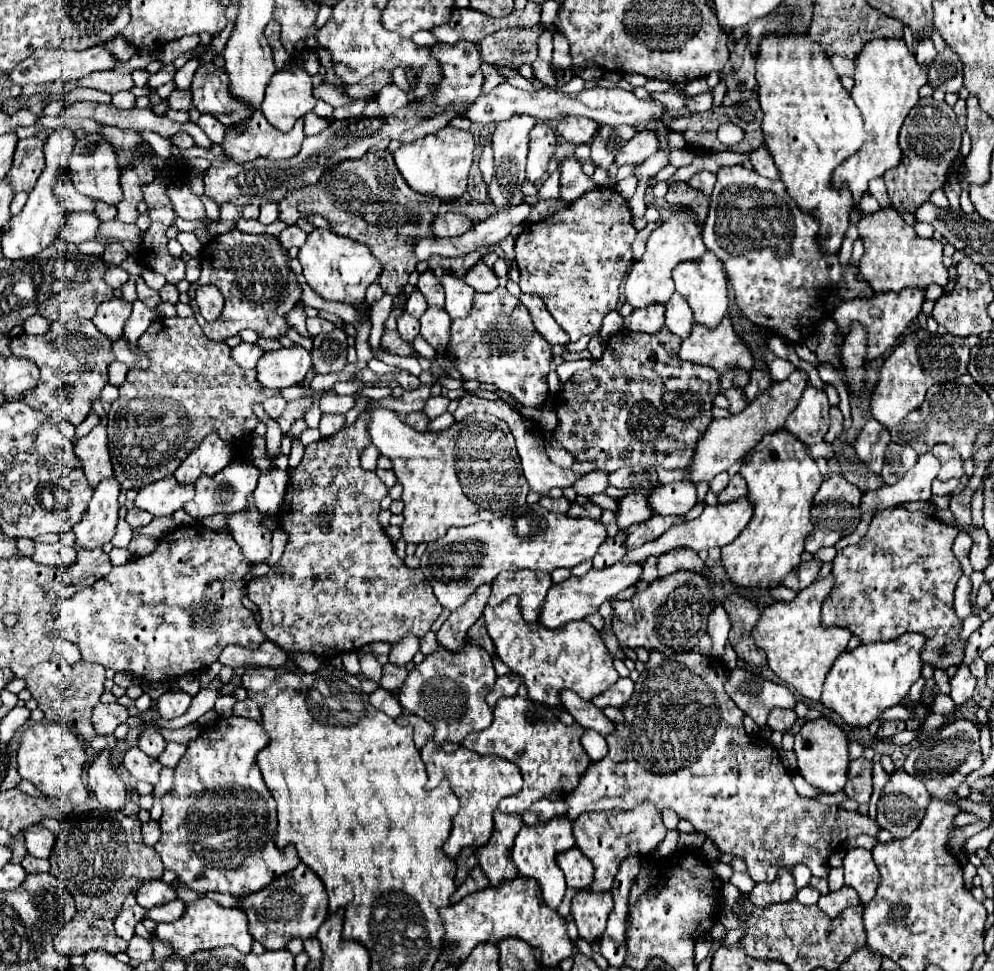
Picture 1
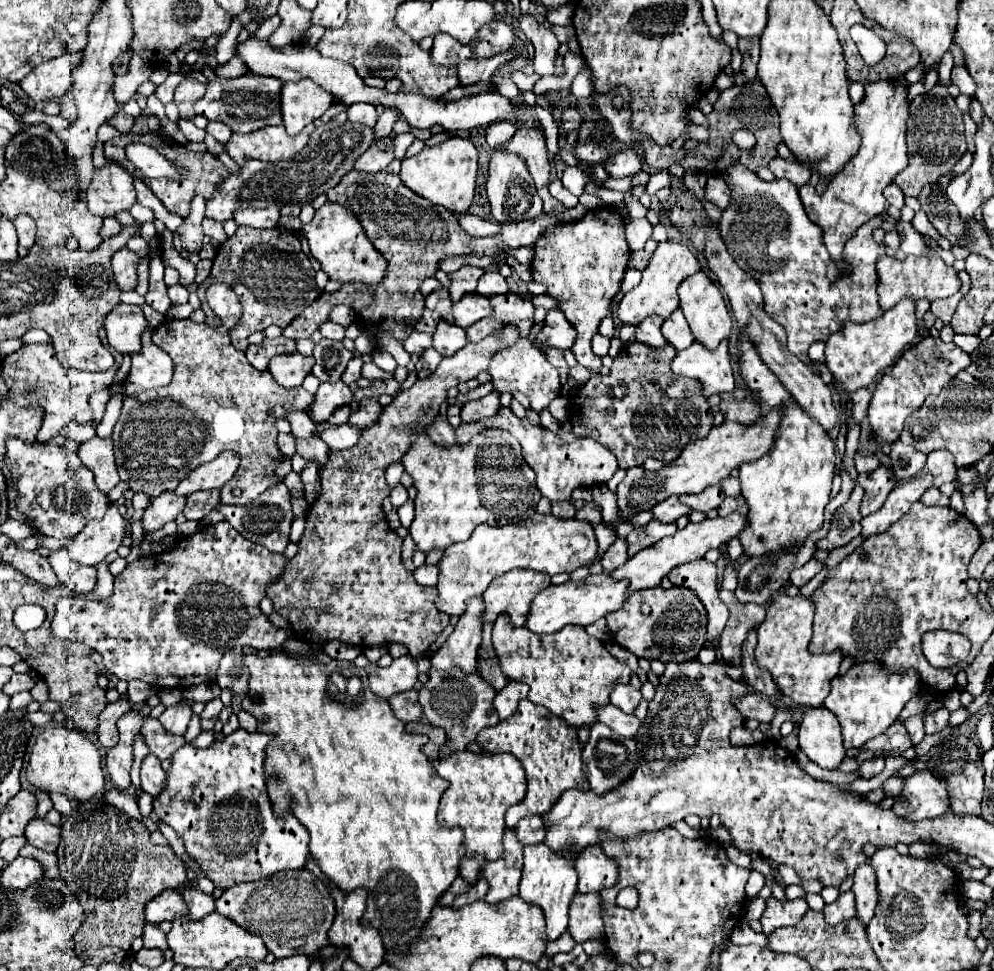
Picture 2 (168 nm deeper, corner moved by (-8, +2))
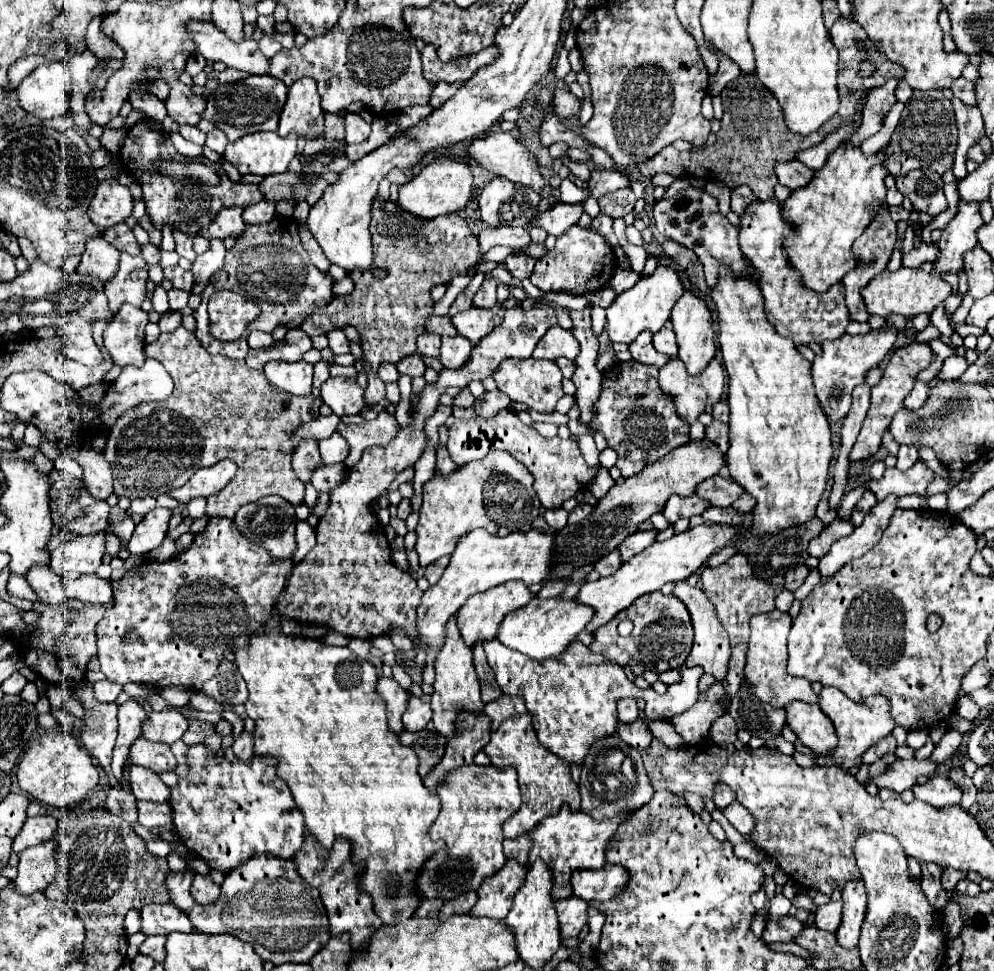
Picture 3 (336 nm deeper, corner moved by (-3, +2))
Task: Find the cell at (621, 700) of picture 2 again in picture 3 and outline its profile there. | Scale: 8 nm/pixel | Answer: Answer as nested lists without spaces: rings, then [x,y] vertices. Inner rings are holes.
[[[621,699],[619,701],[619,721],[621,723],[633,723],[639,715],[637,703],[633,699]]]

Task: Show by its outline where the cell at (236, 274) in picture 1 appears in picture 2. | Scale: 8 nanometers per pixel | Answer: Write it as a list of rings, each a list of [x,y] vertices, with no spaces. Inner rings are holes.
[[[280,225],[272,229],[238,227],[236,233],[226,239],[222,249],[218,249],[212,261],[210,281],[230,285],[240,299],[242,317],[230,329],[232,345],[240,351],[248,347],[248,335],[262,331],[268,325],[278,325],[282,329],[288,327],[292,319],[298,317],[298,313],[302,313],[302,309],[318,297],[314,271],[310,267],[310,259],[300,249],[298,235]],[[278,253],[286,253],[290,261],[282,261]]]

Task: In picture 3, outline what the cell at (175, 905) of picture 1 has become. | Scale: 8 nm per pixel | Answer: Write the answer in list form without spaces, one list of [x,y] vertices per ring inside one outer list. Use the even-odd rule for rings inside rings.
[[[199,873],[195,875],[193,885],[191,885],[191,895],[197,903],[201,903],[201,905],[213,903],[219,897],[219,893],[221,893],[219,885],[215,885],[209,875],[199,875]]]

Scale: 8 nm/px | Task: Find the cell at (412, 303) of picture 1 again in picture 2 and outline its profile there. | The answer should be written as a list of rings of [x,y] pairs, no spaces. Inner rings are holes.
[[[426,309],[426,311],[422,313],[422,317],[414,323],[414,329],[418,329],[418,331],[426,331],[426,333],[432,333],[432,331],[436,329],[438,321],[440,321],[440,315],[438,315],[436,311]]]

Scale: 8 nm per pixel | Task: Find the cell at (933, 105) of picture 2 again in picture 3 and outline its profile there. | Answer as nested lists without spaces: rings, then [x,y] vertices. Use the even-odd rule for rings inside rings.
[[[913,91],[911,99],[905,103],[901,113],[899,125],[891,137],[891,143],[885,149],[889,153],[889,161],[885,167],[891,175],[905,175],[913,169],[931,169],[937,173],[945,173],[953,167],[957,147],[957,127],[955,127],[955,113],[949,99],[943,97],[941,91]]]

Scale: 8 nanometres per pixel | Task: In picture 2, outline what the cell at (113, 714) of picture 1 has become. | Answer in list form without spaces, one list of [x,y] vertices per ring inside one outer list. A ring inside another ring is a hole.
[[[118,699],[116,703],[108,703],[106,709],[100,713],[98,717],[98,739],[100,739],[100,745],[110,749],[118,743],[118,729],[116,729],[116,721],[128,713],[132,707],[128,703],[128,699]]]

